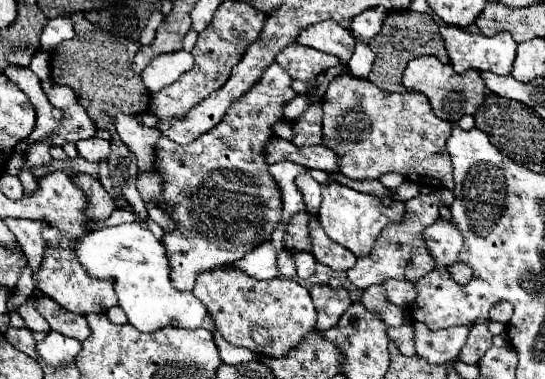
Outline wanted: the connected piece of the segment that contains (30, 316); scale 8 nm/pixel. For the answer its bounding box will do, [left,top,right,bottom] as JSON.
[18,295,50,333]

